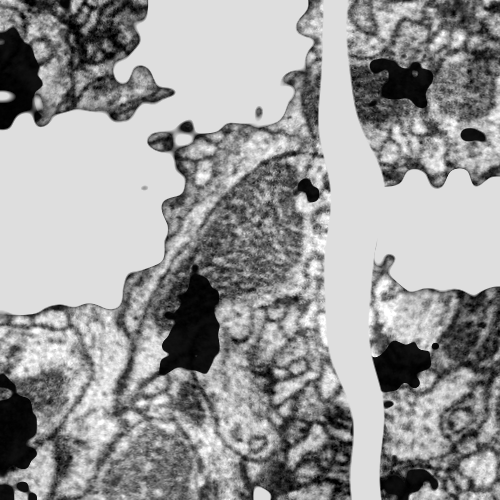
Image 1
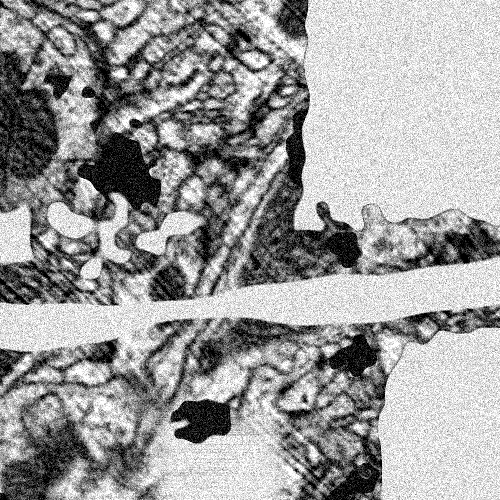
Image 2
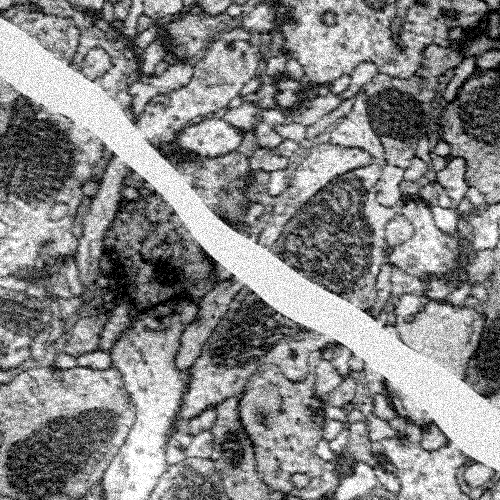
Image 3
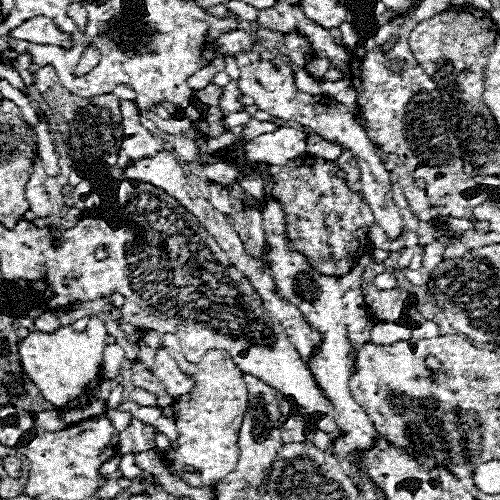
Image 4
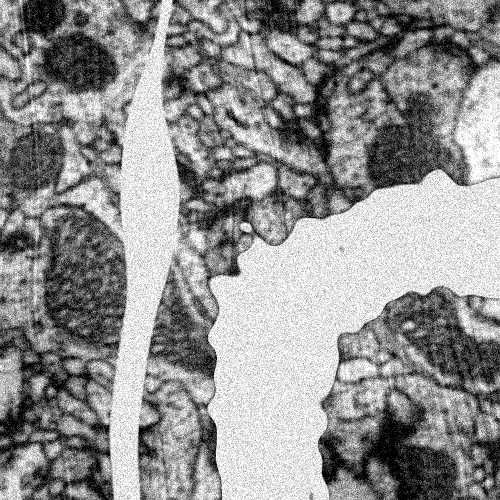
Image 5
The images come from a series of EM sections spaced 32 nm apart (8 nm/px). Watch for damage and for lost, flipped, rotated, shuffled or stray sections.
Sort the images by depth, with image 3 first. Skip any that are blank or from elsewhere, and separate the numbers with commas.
3, 1, 4, 5, 2

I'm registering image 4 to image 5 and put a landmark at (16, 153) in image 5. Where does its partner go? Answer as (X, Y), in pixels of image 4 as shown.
(73, 125)

